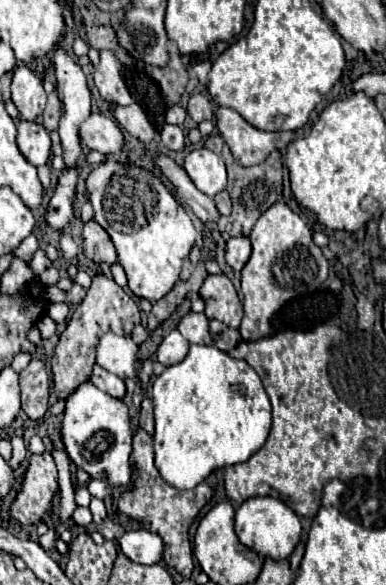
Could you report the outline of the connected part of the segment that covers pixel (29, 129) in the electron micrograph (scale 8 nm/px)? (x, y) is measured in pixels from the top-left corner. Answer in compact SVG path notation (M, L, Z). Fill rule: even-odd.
M34 121L18 123L18 147L22 155L36 167L46 165L50 157L50 135Z

